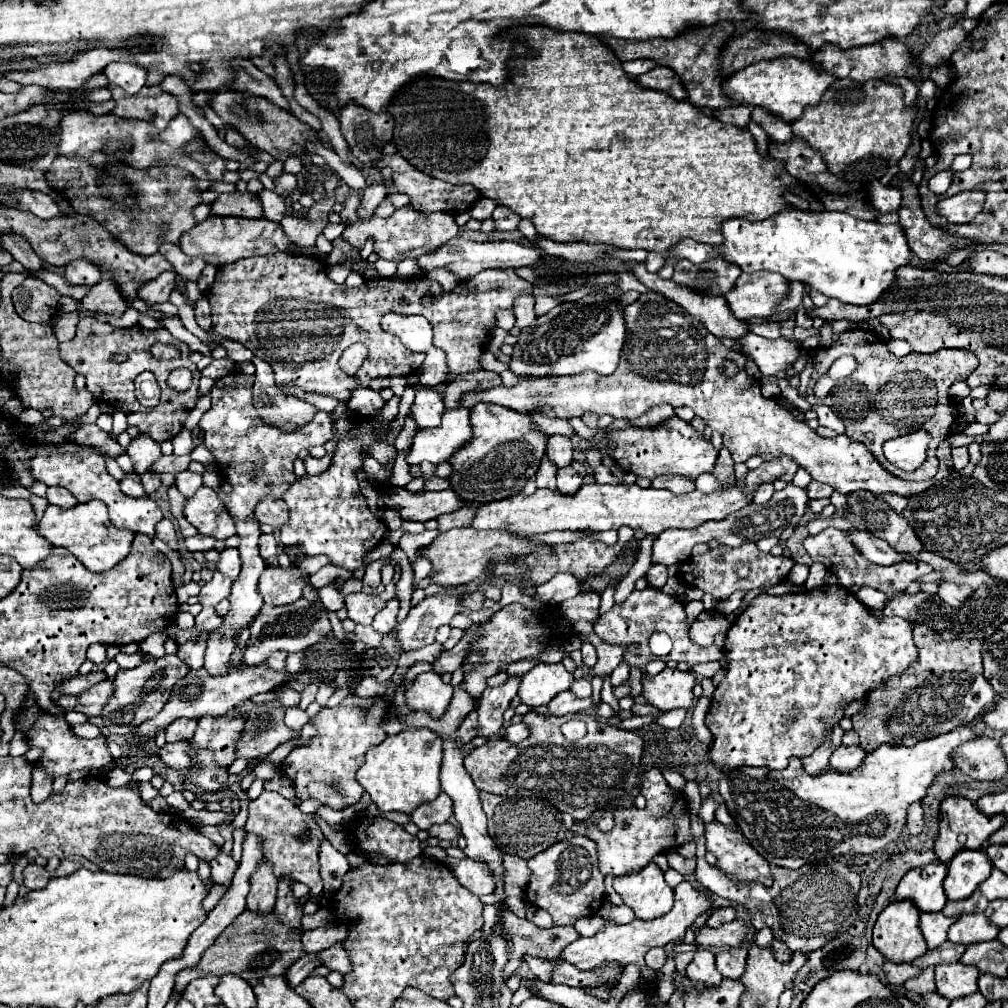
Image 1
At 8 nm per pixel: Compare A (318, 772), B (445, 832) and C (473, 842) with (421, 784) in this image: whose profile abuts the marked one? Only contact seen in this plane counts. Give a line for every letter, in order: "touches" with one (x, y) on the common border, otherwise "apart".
A: touches (363, 762)
B: apart
C: touches (441, 764)

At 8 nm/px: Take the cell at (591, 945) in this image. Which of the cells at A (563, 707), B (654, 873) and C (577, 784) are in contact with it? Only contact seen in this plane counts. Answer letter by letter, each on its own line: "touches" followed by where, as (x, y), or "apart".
A: apart
B: touches (663, 914)
C: apart

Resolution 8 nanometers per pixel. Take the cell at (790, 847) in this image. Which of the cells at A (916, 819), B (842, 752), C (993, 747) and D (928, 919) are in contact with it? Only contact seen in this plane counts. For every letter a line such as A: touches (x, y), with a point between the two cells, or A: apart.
A: touches (906, 812)
B: touches (849, 770)
C: touches (958, 746)
D: apart

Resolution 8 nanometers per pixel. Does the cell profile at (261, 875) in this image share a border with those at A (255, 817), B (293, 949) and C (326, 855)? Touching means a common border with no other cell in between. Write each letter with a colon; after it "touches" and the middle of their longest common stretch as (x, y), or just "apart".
A: touches (272, 867)
B: touches (258, 912)
C: apart

